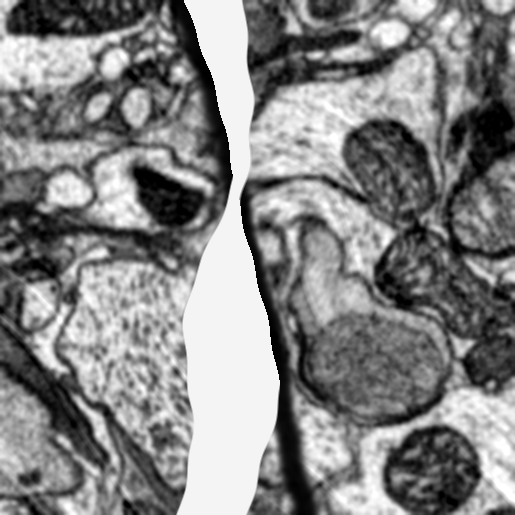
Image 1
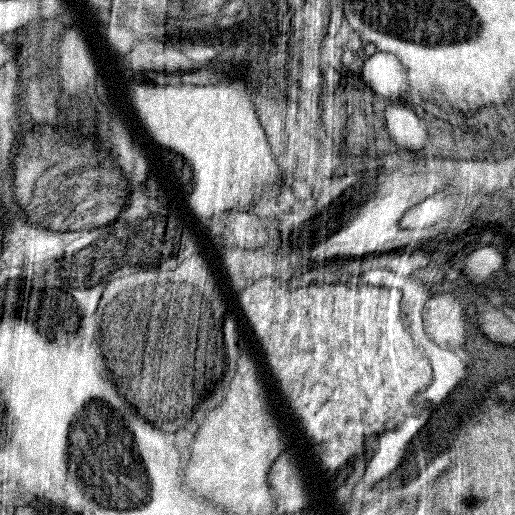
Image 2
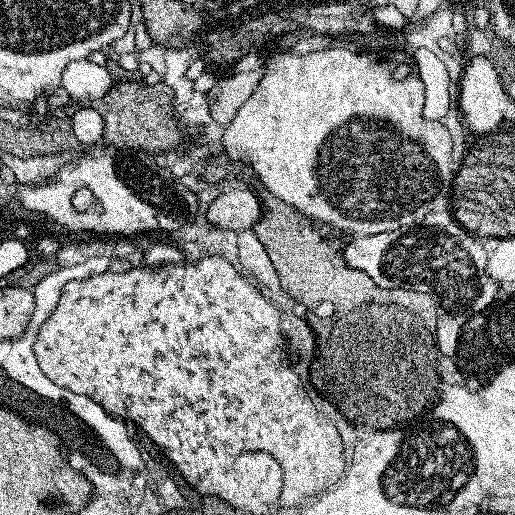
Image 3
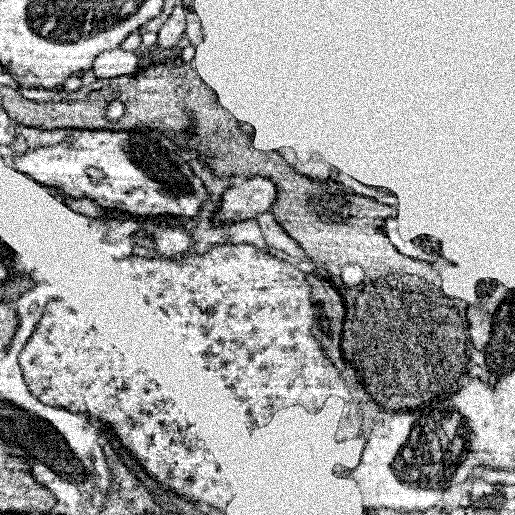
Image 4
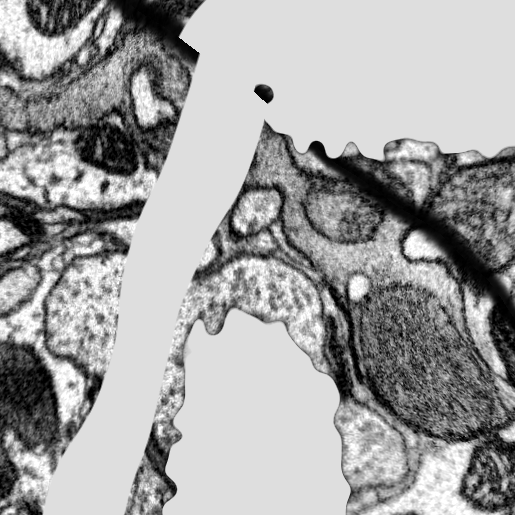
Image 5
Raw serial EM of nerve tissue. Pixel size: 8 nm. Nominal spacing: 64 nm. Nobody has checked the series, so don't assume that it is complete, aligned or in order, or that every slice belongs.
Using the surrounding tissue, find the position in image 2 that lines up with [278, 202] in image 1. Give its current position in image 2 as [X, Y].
[238, 231]

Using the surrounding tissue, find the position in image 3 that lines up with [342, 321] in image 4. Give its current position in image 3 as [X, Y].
[311, 357]

